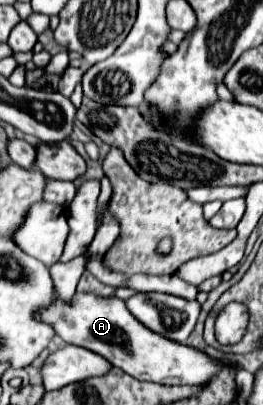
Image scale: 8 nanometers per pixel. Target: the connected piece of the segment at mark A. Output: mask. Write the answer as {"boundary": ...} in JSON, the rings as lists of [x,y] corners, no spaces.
{"boundary":[[[75,293],[71,301],[55,299],[47,305],[47,309],[39,309],[35,319],[51,325],[55,335],[59,335],[65,343],[79,345],[105,357],[113,367],[127,371],[139,381],[153,381],[161,385],[203,385],[221,369],[221,365],[203,351],[175,343],[141,325],[117,297]]]}

